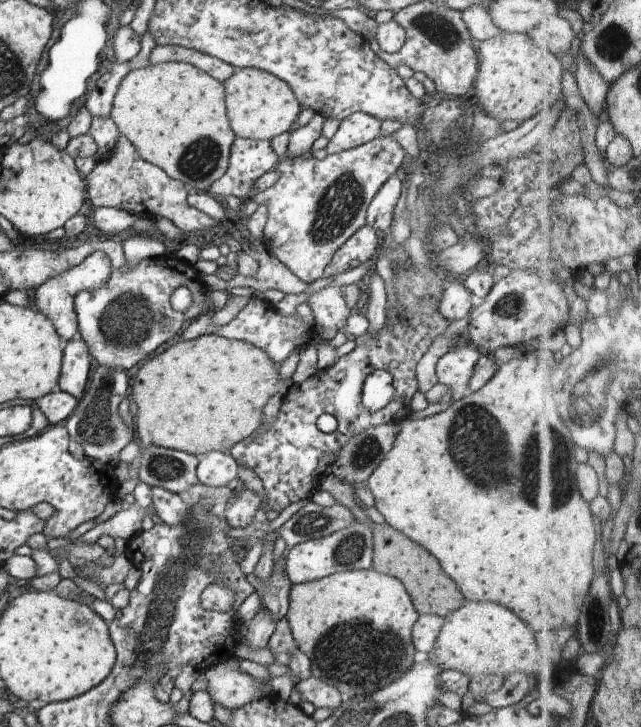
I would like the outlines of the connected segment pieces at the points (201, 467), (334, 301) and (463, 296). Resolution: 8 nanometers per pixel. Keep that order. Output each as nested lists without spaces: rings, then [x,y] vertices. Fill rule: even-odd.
[[[210,452],[199,457],[197,480],[208,487],[233,486],[238,478],[238,464],[229,452]]]
[[[326,287],[309,294],[307,300],[313,311],[316,334],[325,342],[336,337],[353,313],[343,298],[343,287]]]
[[[452,276],[451,283],[439,301],[439,314],[449,322],[468,316],[472,310],[472,295],[462,284],[462,279]]]

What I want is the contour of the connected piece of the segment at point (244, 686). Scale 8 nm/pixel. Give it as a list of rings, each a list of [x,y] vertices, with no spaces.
[[[238,658],[212,666],[203,673],[208,681],[207,692],[214,704],[234,711],[263,697],[261,684],[252,676],[240,671]]]

